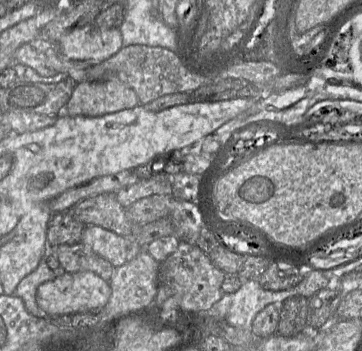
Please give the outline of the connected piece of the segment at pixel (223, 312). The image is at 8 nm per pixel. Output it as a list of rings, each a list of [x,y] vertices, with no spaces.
[[[249,279],[242,283],[241,287],[234,293],[223,293],[222,298],[208,311],[208,317],[216,319],[218,321],[224,321],[227,324],[234,326],[236,328],[242,328],[245,330],[252,330],[252,323],[256,315],[264,309],[268,304],[281,304],[290,297],[301,296],[296,295],[296,286],[285,290],[272,291],[265,289],[261,286],[257,279]]]

